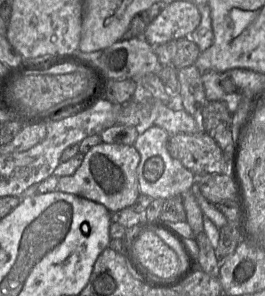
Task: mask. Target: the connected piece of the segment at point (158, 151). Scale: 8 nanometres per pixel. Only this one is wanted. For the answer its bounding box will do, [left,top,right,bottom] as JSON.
[133,124,196,200]

